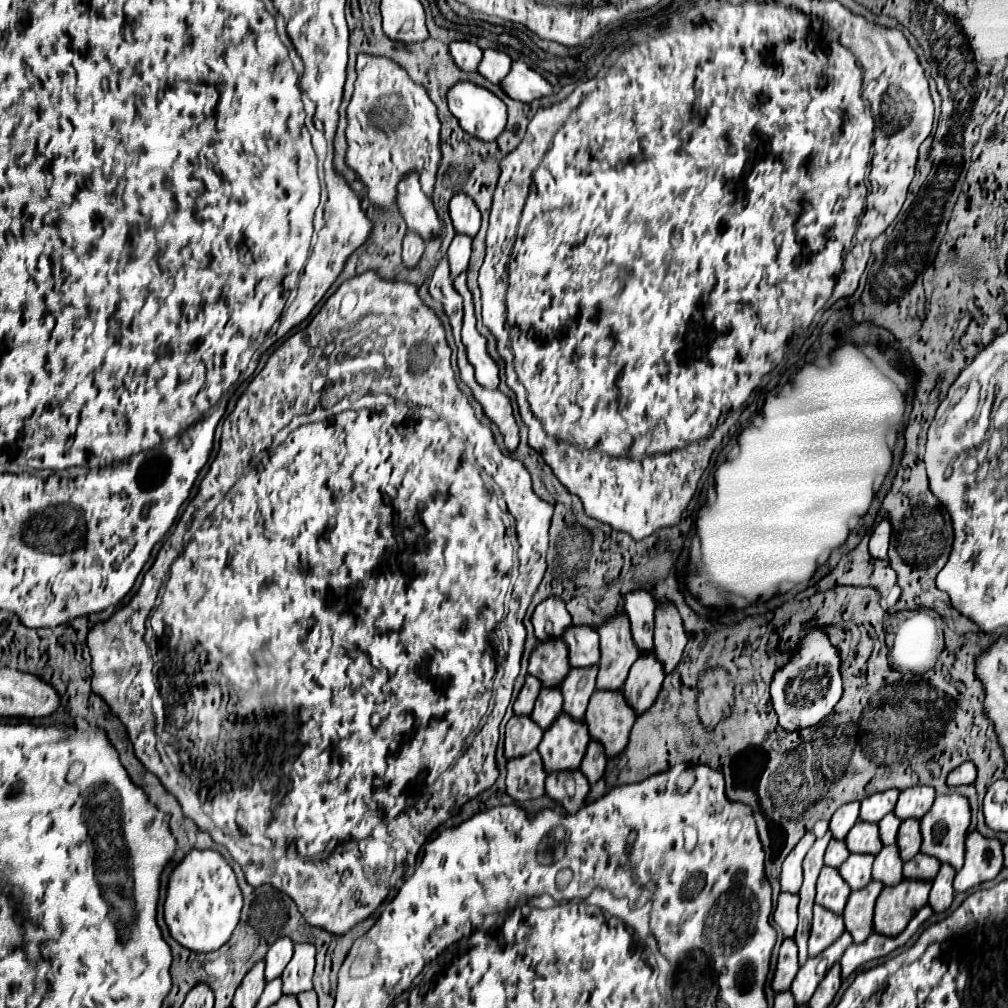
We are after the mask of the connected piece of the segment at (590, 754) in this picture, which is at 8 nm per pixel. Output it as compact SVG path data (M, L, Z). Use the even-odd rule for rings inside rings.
M591 740L587 746L587 754L583 756L583 762L579 766L579 770L587 776L589 784L595 784L605 770L607 764L607 756L603 752L603 744L597 744L597 740Z

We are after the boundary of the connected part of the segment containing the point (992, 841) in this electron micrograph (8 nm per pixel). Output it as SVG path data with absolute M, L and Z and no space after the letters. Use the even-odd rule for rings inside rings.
M973 832L965 840L965 866L955 876L955 890L967 892L969 888L993 880L1003 868L1003 844L997 838L985 838Z

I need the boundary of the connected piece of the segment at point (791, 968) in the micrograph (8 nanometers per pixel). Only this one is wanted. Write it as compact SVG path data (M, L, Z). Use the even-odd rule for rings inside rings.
M785 938L779 950L779 958L777 958L777 970L775 970L775 978L773 978L773 990L775 992L783 992L791 988L791 982L795 978L799 970L799 962L797 962L797 944L793 938Z

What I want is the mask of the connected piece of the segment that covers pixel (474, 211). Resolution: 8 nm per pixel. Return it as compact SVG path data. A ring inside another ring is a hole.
M455 194L449 202L451 206L451 220L457 234L467 234L471 238L477 236L481 228L481 212L473 204L473 200L467 194Z

